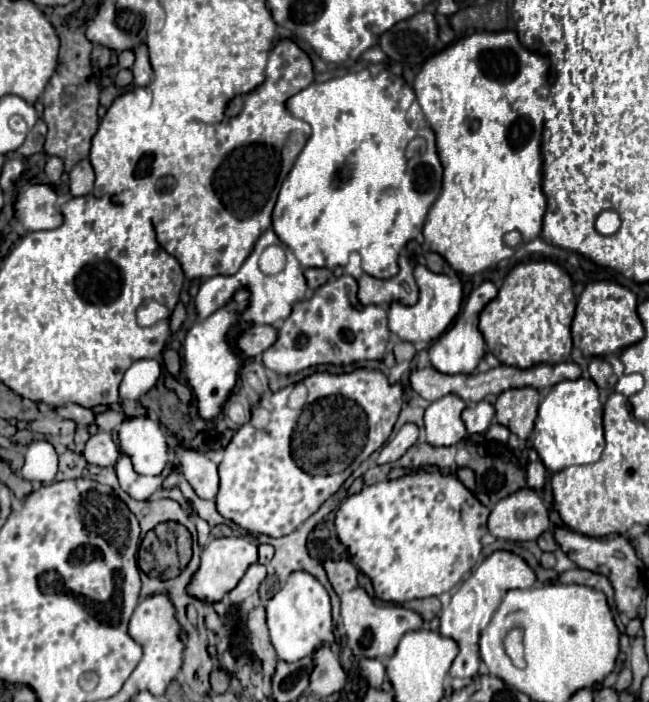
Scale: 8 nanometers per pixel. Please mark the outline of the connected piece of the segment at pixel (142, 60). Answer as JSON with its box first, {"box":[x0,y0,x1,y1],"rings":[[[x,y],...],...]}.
{"box":[132,44,152,86],"rings":[[[142,44],[140,48],[136,48],[136,62],[132,66],[134,72],[134,86],[148,86],[152,82],[152,66],[148,60],[148,48],[146,44]]]}

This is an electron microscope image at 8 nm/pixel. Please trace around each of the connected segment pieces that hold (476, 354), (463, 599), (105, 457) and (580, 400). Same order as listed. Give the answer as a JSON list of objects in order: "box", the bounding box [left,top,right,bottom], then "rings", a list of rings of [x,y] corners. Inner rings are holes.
[{"box":[428,282,498,374],"rings":[[[484,282],[476,290],[472,290],[472,294],[468,296],[468,300],[462,306],[462,312],[456,316],[454,324],[430,346],[428,356],[430,356],[432,368],[436,368],[438,372],[444,372],[444,374],[468,374],[468,372],[476,370],[482,356],[486,354],[486,344],[478,330],[478,318],[480,318],[480,312],[484,310],[484,306],[496,298],[496,292],[498,290],[492,282]]]},{"box":[440,552,536,678],"rings":[[[494,552],[490,554],[472,574],[460,584],[458,592],[452,596],[448,608],[440,614],[440,634],[444,638],[452,638],[458,644],[458,656],[452,662],[450,676],[452,678],[470,678],[478,672],[480,656],[478,656],[478,638],[482,626],[488,624],[504,594],[512,588],[532,588],[536,582],[536,574],[530,566],[512,552]]]},{"box":[84,432,120,468],"rings":[[[98,432],[98,434],[90,436],[90,440],[86,442],[84,458],[90,464],[102,466],[102,468],[114,466],[118,456],[120,456],[120,450],[118,450],[116,442],[112,440],[112,434],[108,434],[108,432]]]},{"box":[532,378,604,474],"rings":[[[590,378],[564,380],[550,388],[538,410],[532,444],[544,468],[550,474],[556,474],[574,464],[598,462],[604,450],[602,404],[600,404],[600,392]]]}]

